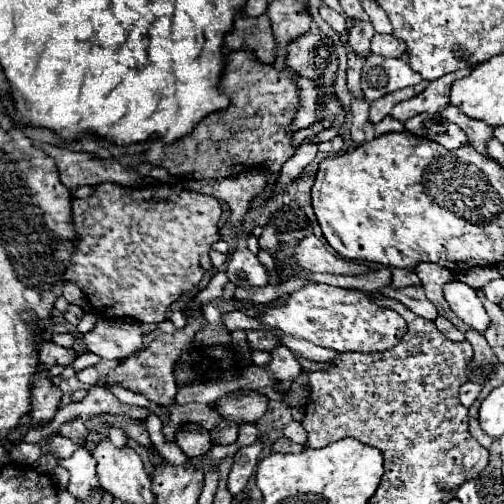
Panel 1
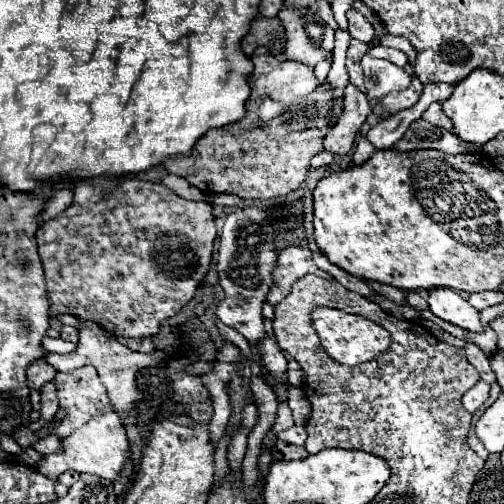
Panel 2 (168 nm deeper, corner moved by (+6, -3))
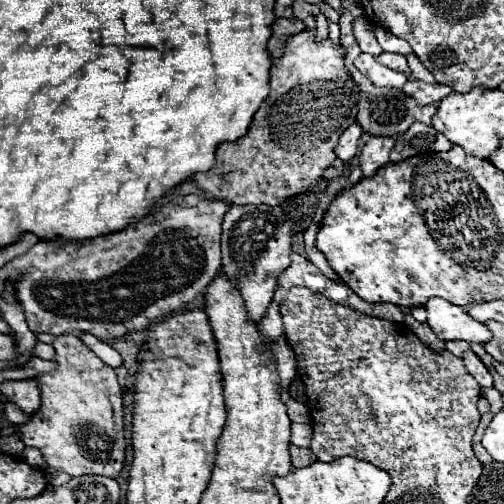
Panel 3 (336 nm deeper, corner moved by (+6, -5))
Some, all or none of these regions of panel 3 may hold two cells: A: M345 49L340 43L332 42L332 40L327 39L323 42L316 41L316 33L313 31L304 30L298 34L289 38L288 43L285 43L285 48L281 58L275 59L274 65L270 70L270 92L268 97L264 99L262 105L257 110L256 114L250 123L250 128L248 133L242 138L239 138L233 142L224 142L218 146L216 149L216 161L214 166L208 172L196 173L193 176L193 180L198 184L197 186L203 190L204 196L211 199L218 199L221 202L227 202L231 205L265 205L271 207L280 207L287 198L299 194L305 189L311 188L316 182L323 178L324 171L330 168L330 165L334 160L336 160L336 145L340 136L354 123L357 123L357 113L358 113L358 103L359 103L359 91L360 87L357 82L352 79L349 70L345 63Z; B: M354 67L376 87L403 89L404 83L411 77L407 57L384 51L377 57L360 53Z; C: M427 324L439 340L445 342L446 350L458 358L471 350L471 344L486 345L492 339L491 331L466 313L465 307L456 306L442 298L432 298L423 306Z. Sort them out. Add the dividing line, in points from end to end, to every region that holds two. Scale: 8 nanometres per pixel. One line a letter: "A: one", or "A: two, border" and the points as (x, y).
A: one
B: two, border (376, 57), (375, 59), (385, 67), (400, 71), (407, 78)
C: two, border (445, 342), (449, 340), (465, 340), (470, 345)

